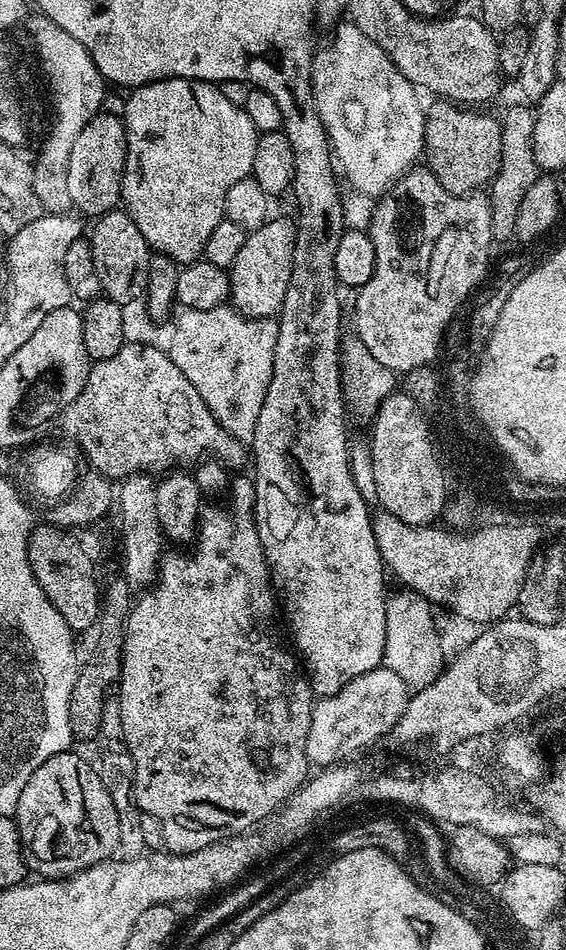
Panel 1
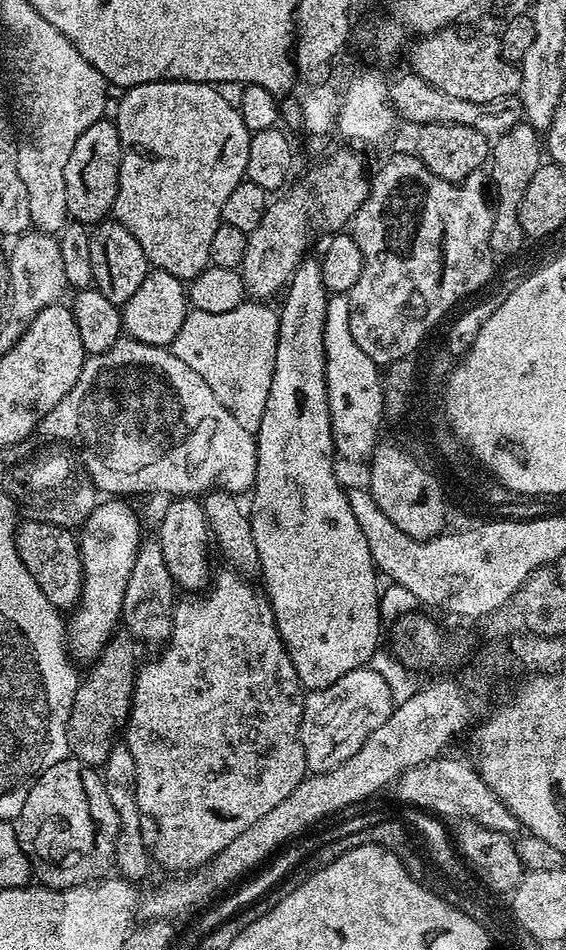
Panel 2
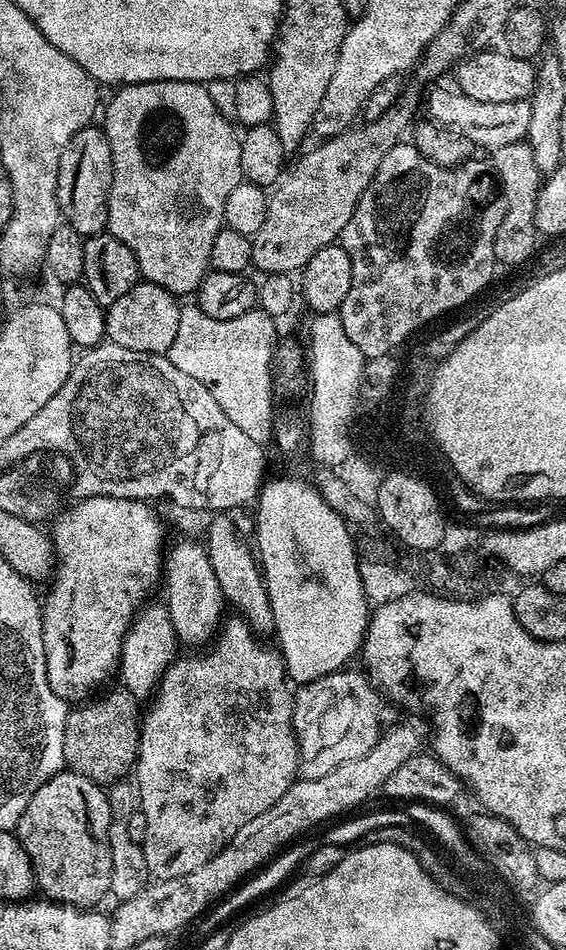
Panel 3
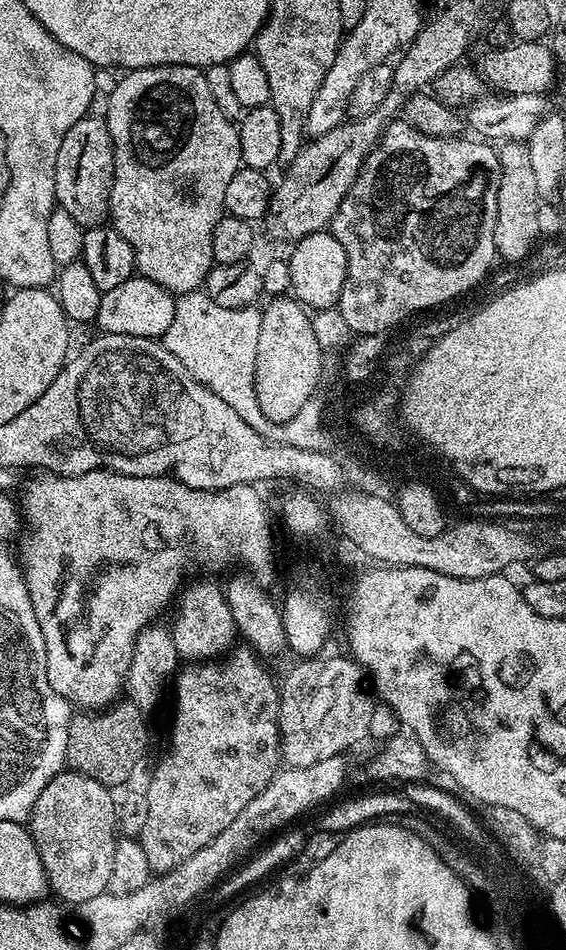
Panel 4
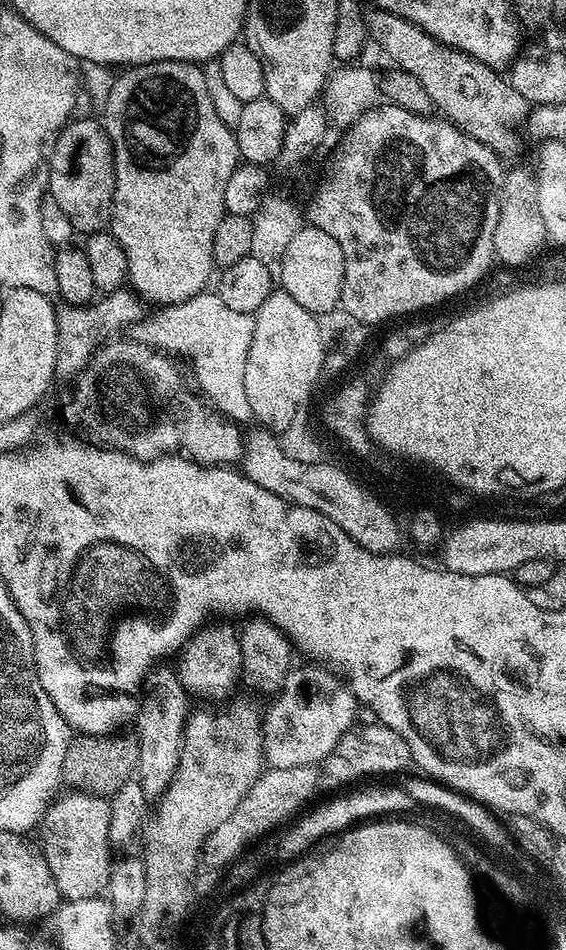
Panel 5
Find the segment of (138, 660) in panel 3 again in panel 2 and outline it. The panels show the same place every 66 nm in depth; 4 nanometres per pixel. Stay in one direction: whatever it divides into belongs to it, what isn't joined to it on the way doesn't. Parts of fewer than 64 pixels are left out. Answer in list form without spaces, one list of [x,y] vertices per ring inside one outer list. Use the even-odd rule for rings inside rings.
[[[141,539],[140,548],[134,558],[134,570],[130,570],[130,582],[124,595],[122,624],[127,635],[133,641],[145,640],[152,644],[155,640],[167,641],[172,633],[172,609],[174,607],[174,585],[170,578],[170,570],[166,570],[166,562],[162,558],[162,546],[159,539]]]

